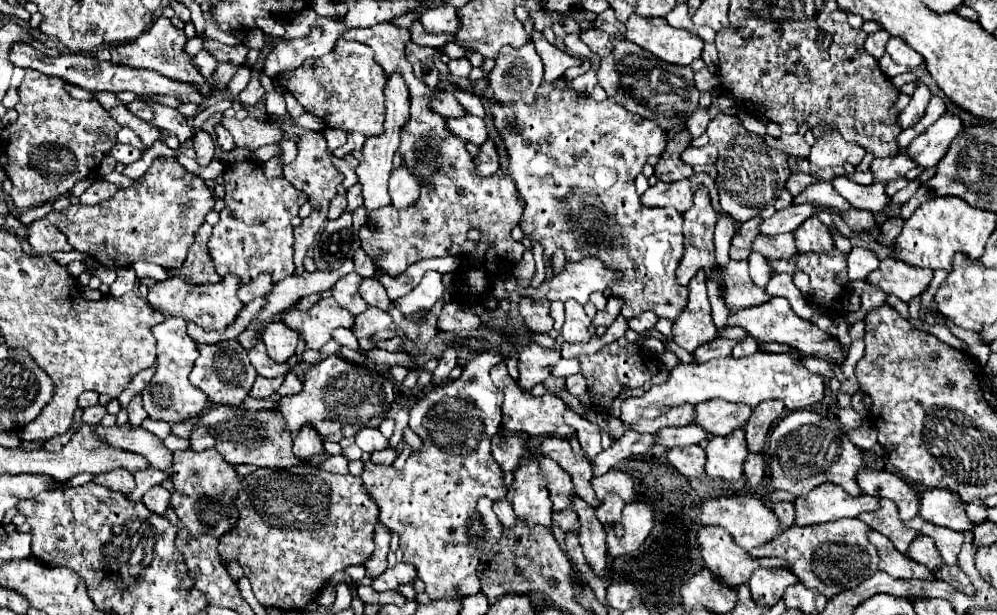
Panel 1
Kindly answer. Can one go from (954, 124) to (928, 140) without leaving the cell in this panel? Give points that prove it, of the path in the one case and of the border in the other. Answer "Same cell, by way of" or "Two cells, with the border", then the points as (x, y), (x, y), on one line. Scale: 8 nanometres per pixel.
Same cell, by way of (941, 136)

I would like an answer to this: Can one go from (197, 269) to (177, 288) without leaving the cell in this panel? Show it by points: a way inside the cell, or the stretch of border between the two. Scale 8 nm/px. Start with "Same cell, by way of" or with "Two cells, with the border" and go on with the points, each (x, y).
Two cells, with the border (171, 276), (179, 276), (180, 278), (182, 278), (182, 280), (185, 280), (189, 285), (194, 286), (217, 284), (218, 282), (220, 282), (222, 278)

